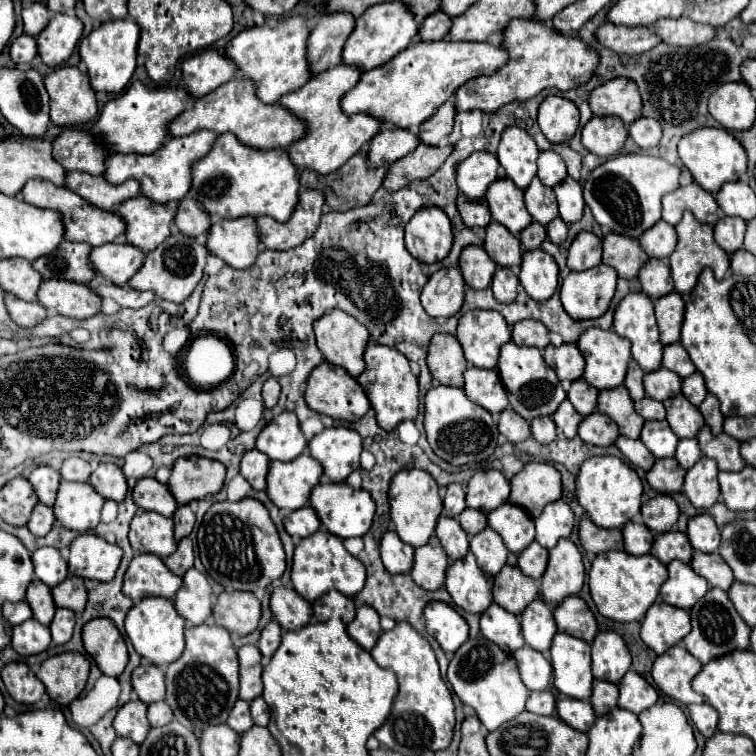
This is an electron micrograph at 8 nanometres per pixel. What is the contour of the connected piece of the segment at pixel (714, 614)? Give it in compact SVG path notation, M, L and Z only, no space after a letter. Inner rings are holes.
M710 588L708 594L700 602L696 602L696 606L692 606L690 618L692 618L692 630L684 638L684 644L686 644L686 650L694 658L698 658L702 664L708 664L710 660L730 654L734 650L746 650L748 638L750 638L750 628L740 618L740 614L734 610L734 606L724 590Z

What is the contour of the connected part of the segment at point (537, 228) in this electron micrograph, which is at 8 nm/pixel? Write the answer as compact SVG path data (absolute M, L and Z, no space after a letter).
M532 222L520 232L520 242L524 250L536 250L544 240L546 240L546 228L538 222Z

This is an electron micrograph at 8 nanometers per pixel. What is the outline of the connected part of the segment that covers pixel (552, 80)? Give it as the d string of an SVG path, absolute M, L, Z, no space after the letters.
M514 18L504 30L504 48L510 54L510 60L492 76L480 76L468 80L460 90L456 90L456 110L482 110L494 112L508 102L522 102L534 98L544 88L570 90L592 78L600 64L600 54L580 40L578 36L560 34L548 22L534 18Z

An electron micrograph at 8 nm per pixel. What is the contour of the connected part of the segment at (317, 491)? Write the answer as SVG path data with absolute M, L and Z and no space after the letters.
M346 482L318 484L310 494L310 504L316 510L320 522L326 526L326 530L342 540L352 538L352 536L364 536L368 528L372 526L372 518L376 512L376 506L370 494L366 490L354 490Z

